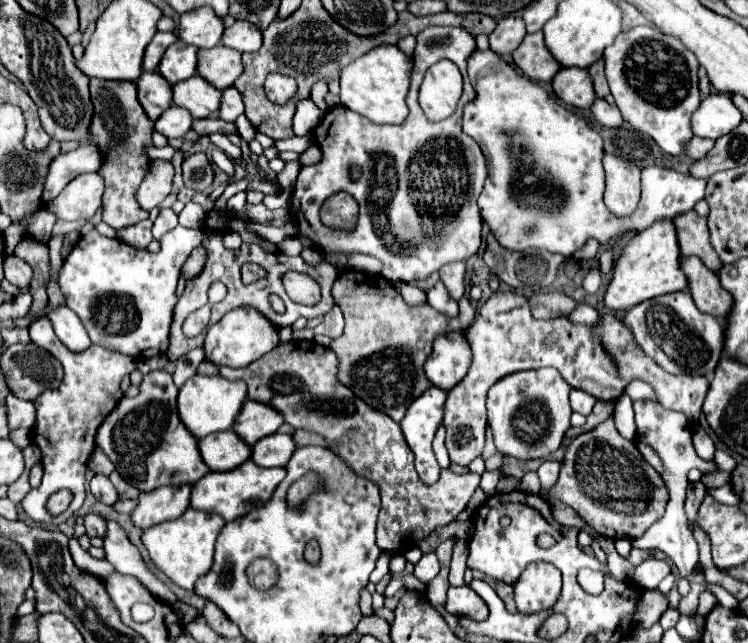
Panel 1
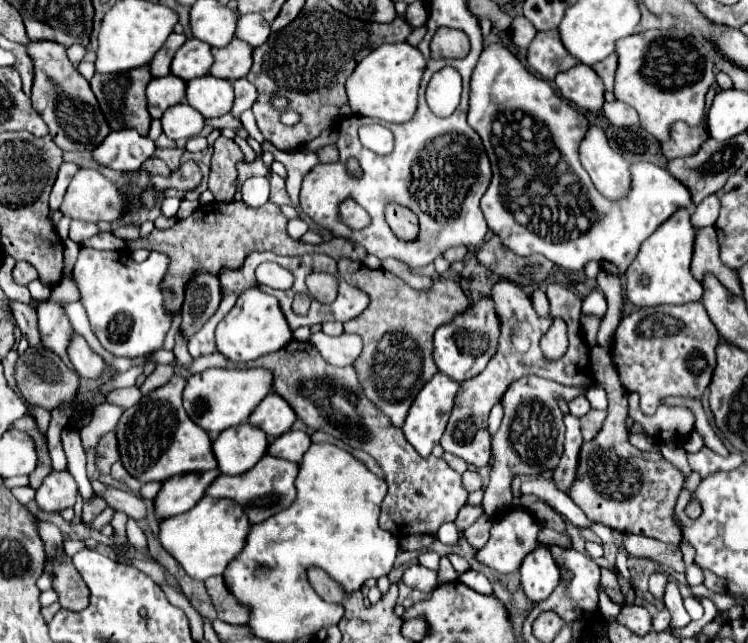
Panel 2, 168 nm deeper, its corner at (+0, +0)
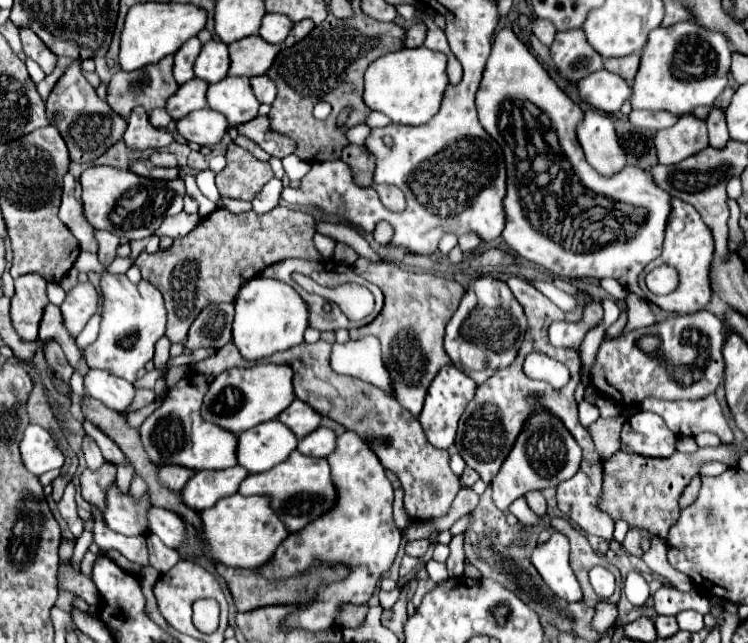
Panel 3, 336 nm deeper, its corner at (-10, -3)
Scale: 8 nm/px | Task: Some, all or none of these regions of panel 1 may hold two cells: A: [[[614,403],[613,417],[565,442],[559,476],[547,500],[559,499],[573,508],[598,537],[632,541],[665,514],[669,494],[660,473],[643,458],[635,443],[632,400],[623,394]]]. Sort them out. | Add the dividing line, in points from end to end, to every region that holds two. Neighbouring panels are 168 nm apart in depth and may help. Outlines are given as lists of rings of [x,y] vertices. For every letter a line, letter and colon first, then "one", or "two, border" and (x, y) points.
A: two, border (613, 417), (614, 427), (625, 438), (634, 441)

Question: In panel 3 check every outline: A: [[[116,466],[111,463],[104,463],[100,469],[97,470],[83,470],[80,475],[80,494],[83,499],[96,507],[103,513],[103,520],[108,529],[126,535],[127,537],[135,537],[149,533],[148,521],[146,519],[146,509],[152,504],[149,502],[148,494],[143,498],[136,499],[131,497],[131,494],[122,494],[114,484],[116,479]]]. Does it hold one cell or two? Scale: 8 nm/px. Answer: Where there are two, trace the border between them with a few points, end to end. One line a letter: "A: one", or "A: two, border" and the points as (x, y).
A: two, border (113, 483), (106, 491), (106, 507), (103, 513)

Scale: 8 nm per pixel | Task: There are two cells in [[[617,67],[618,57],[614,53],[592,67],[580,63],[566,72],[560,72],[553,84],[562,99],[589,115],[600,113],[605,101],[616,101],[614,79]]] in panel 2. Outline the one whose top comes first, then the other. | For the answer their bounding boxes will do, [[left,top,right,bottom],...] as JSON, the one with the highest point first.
[[592,53,618,102],[554,63,605,115]]

